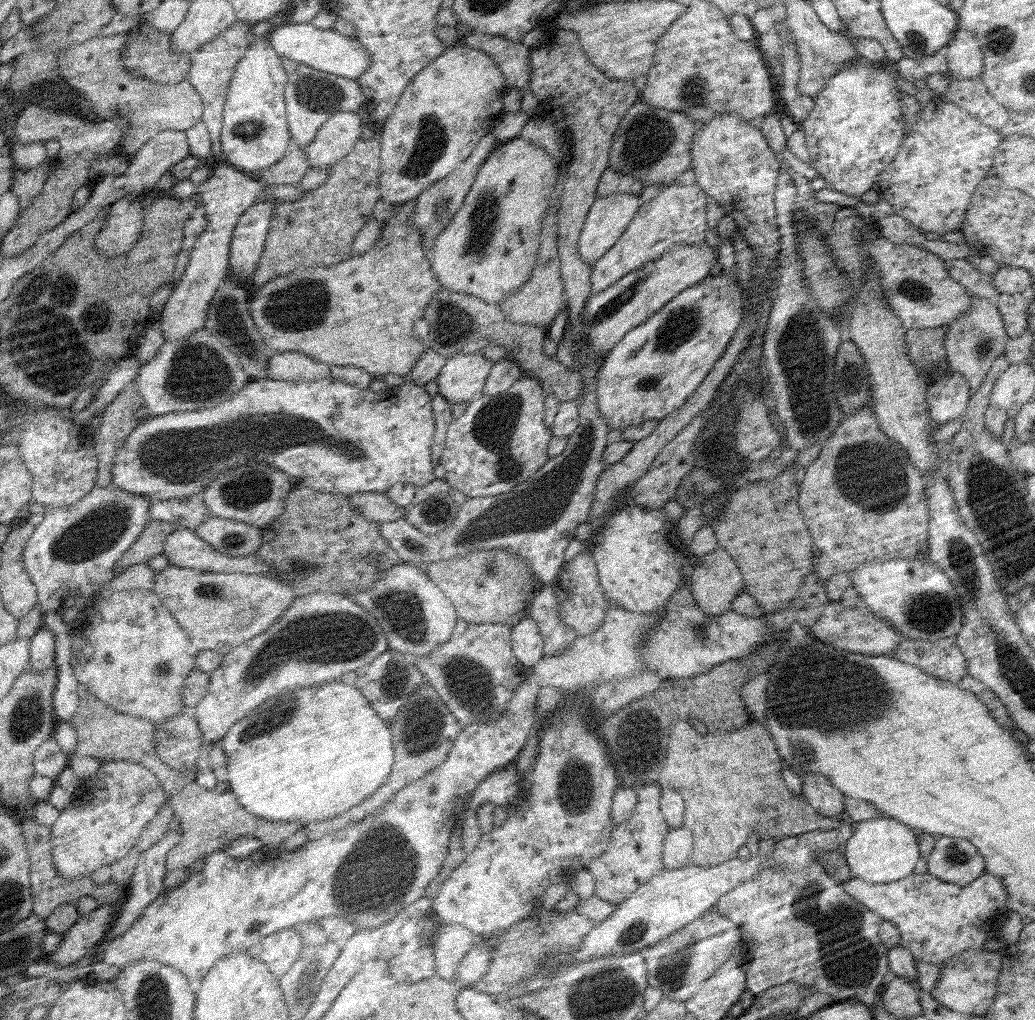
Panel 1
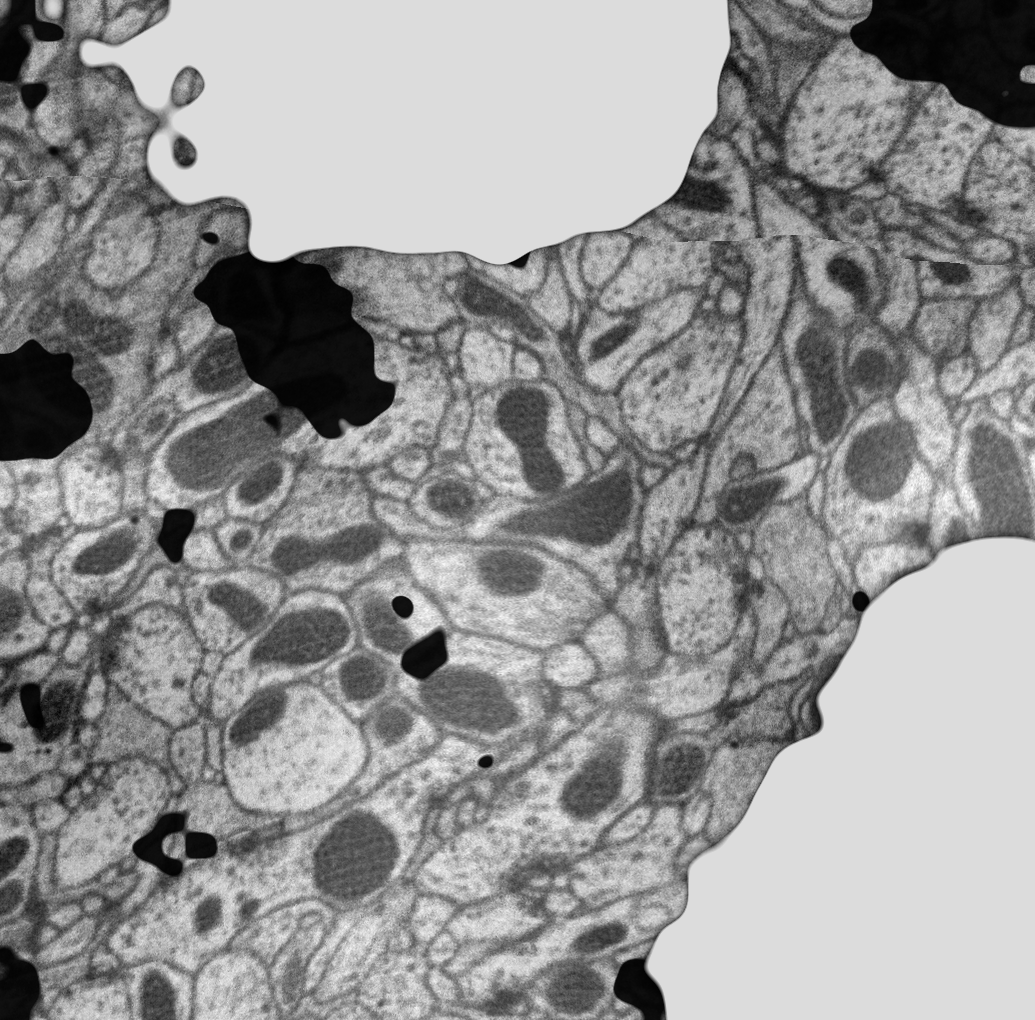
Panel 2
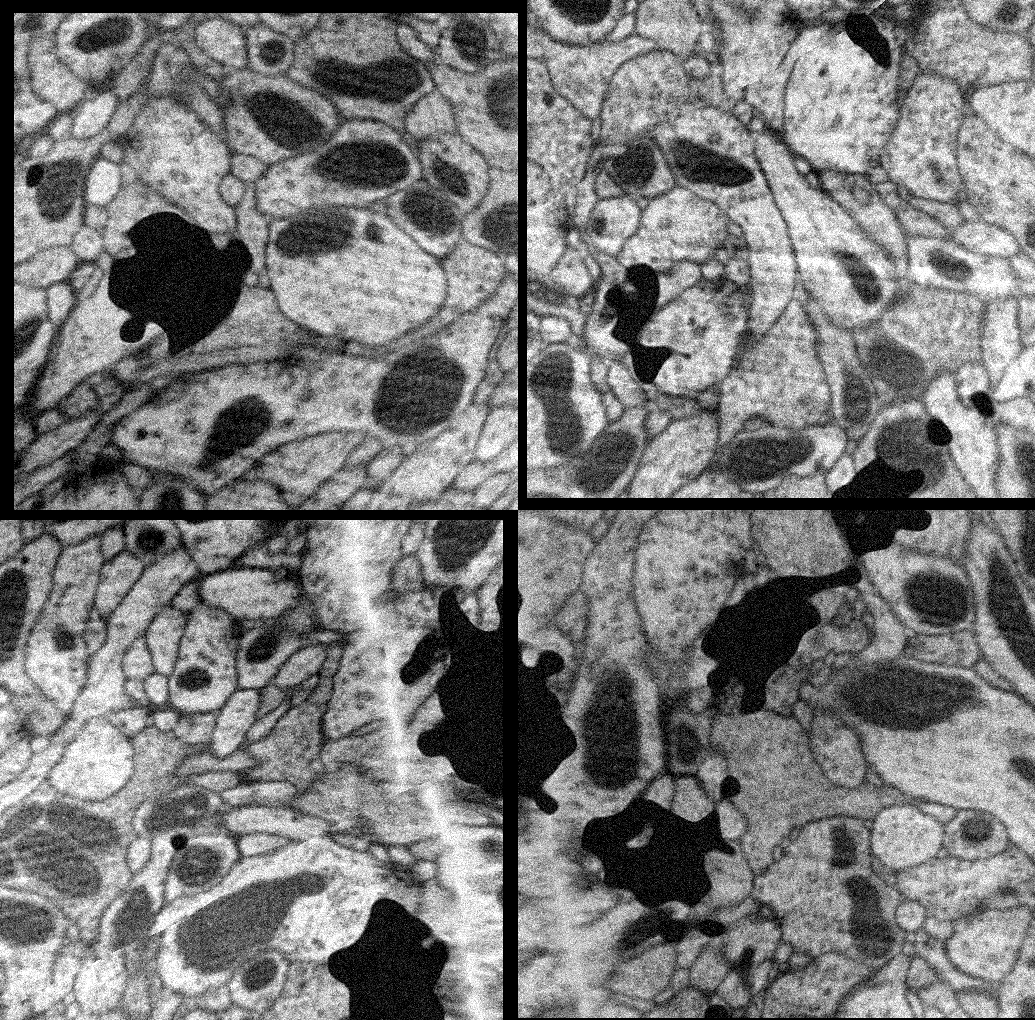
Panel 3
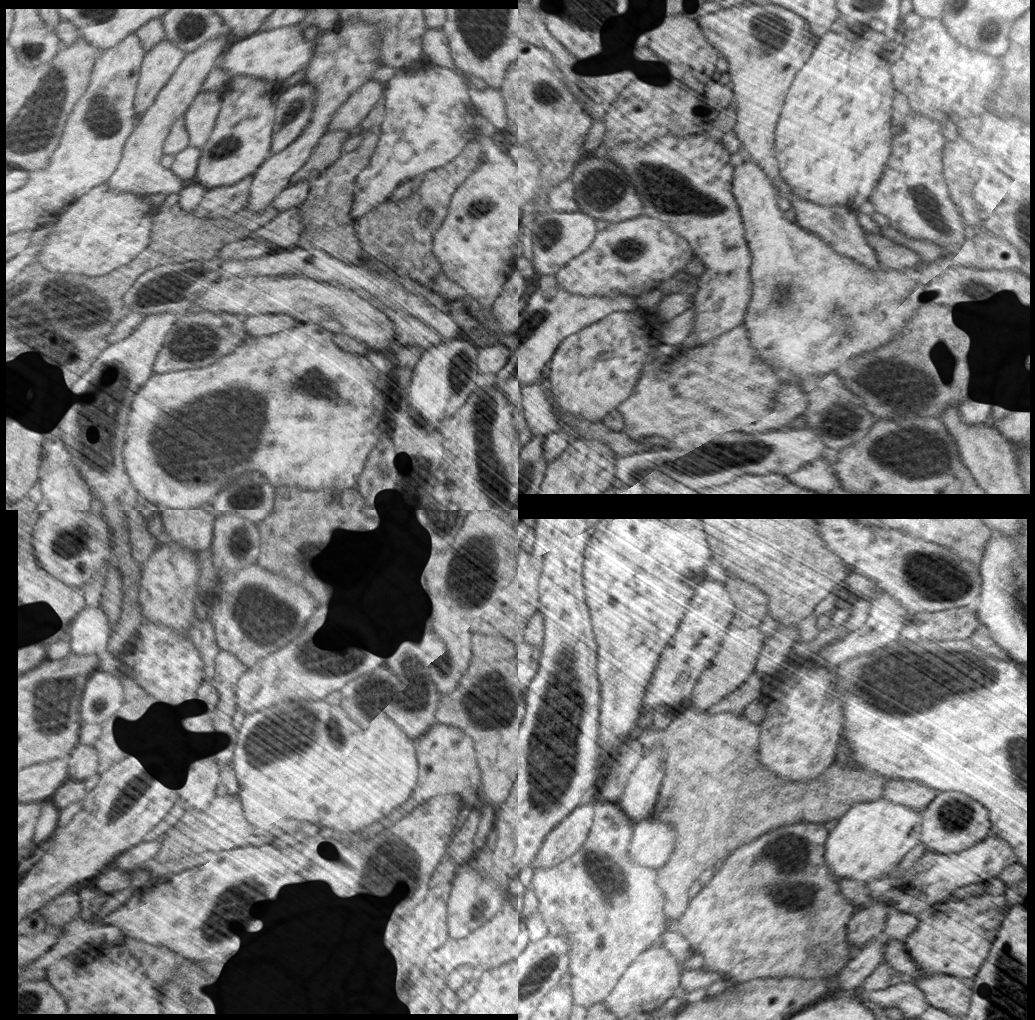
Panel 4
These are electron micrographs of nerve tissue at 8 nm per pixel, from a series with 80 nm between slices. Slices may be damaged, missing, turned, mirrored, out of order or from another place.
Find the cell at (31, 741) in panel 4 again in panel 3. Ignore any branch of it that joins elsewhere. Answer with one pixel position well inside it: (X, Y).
(38, 206)

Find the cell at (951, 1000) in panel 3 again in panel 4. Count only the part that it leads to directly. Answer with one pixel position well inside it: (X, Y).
(906, 996)

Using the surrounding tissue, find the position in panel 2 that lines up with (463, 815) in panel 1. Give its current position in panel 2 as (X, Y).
(442, 804)

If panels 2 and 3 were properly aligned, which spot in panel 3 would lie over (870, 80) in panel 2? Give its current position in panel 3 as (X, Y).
(855, 61)

